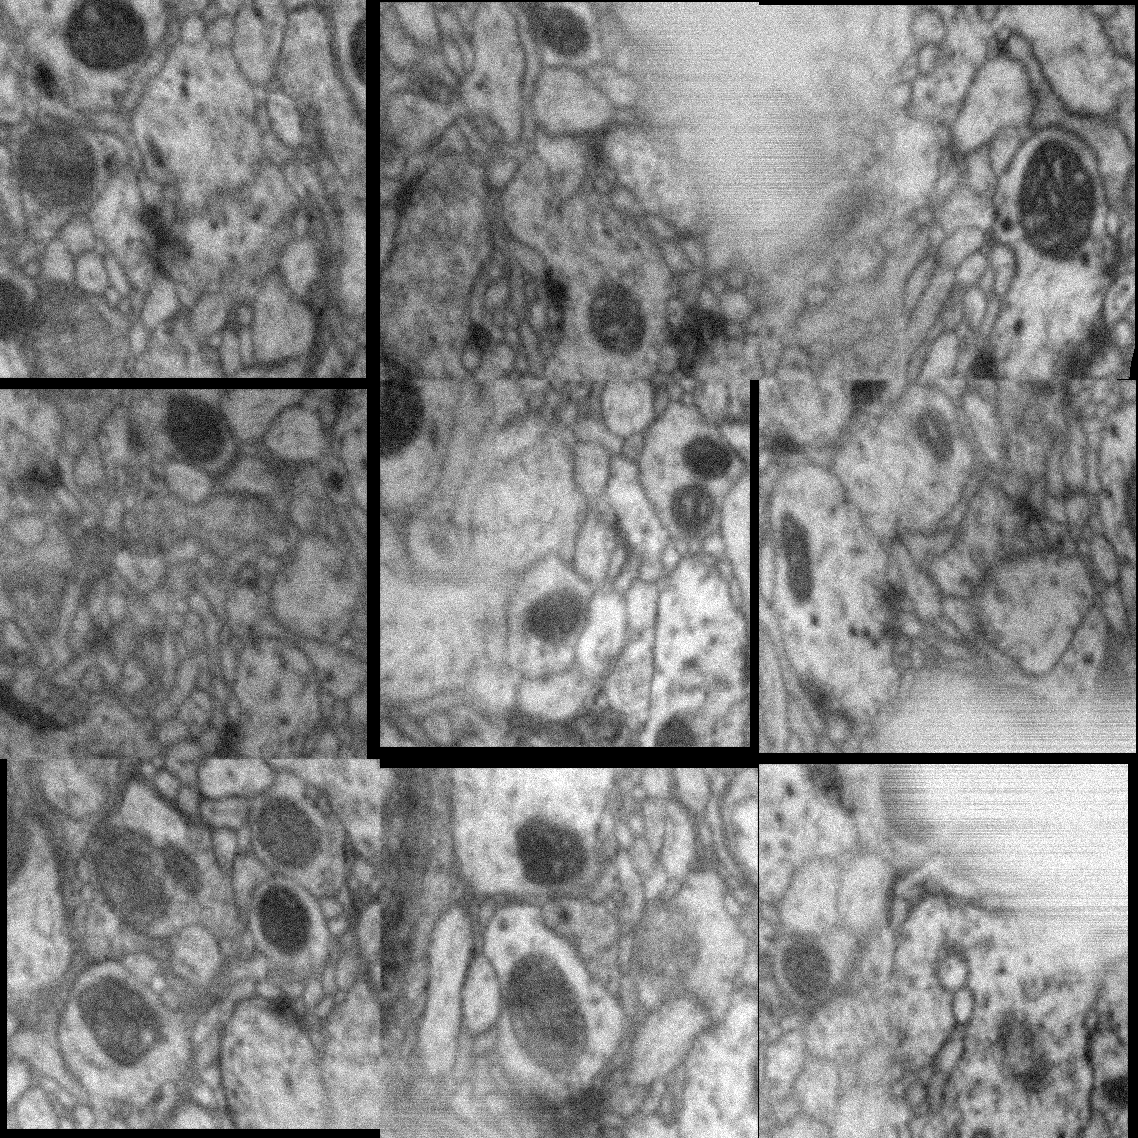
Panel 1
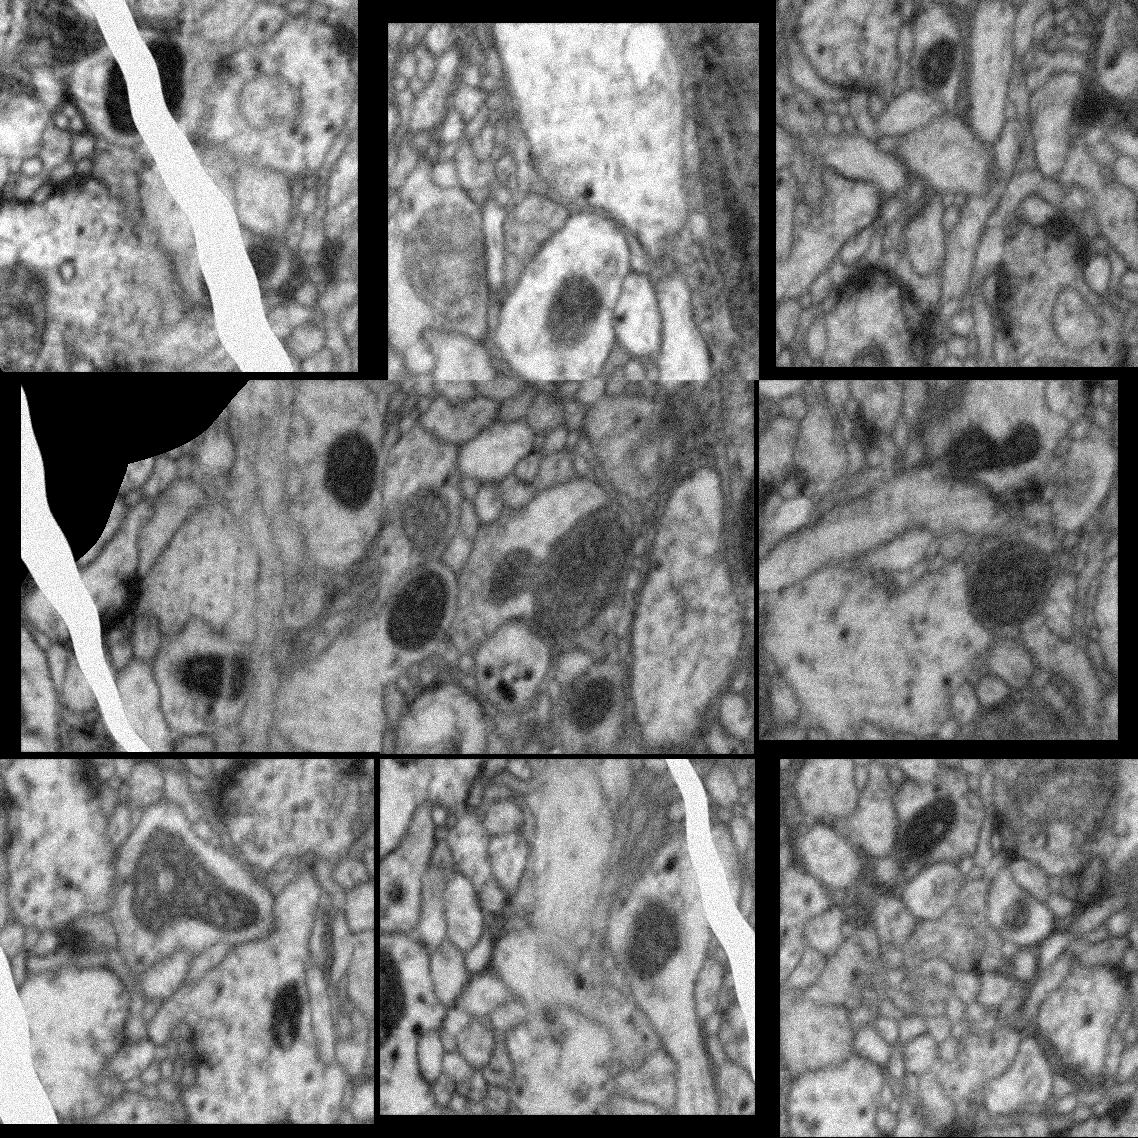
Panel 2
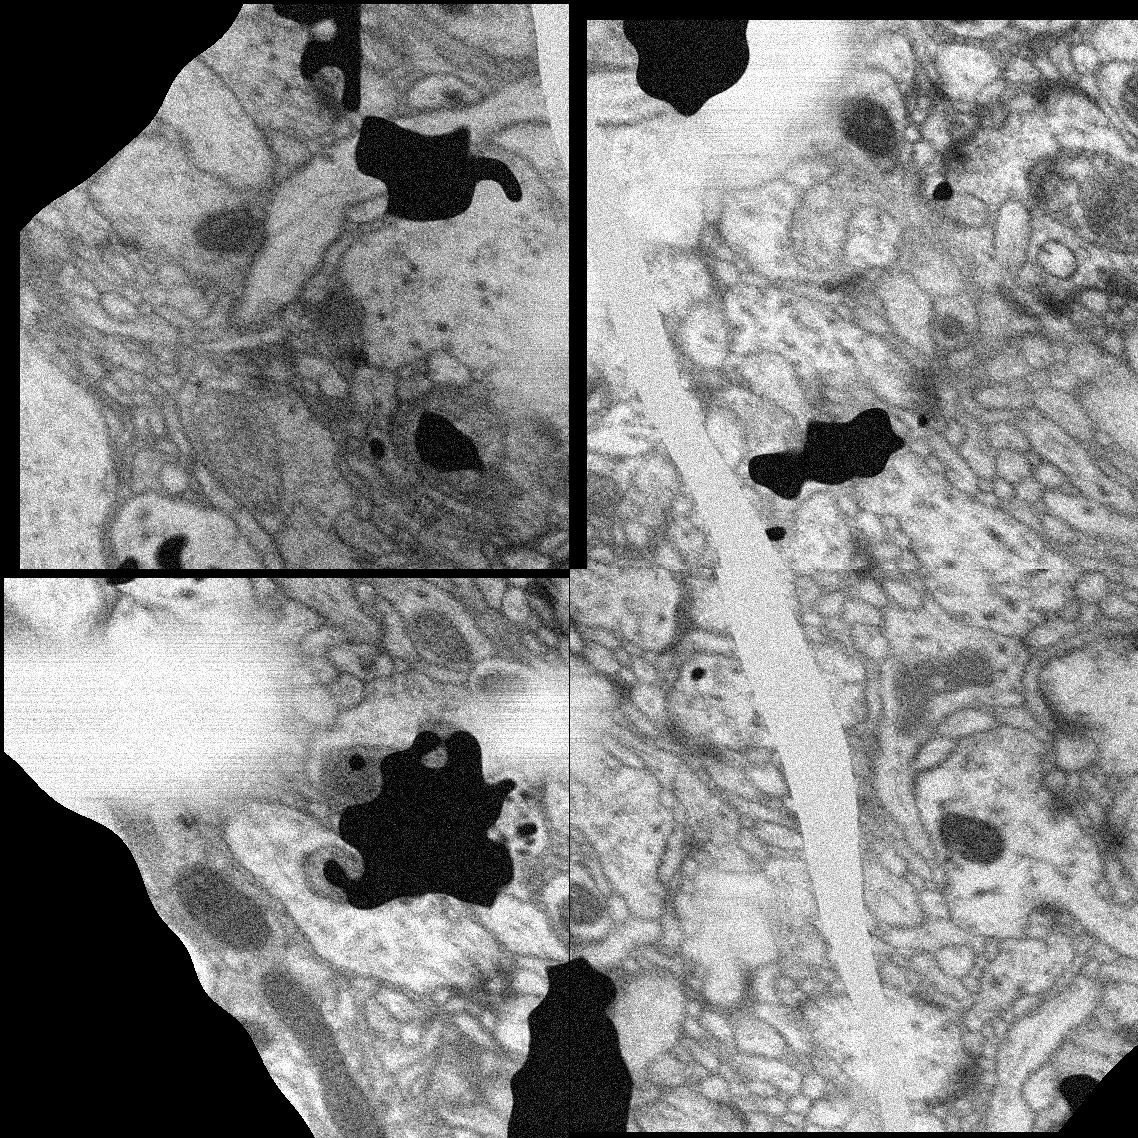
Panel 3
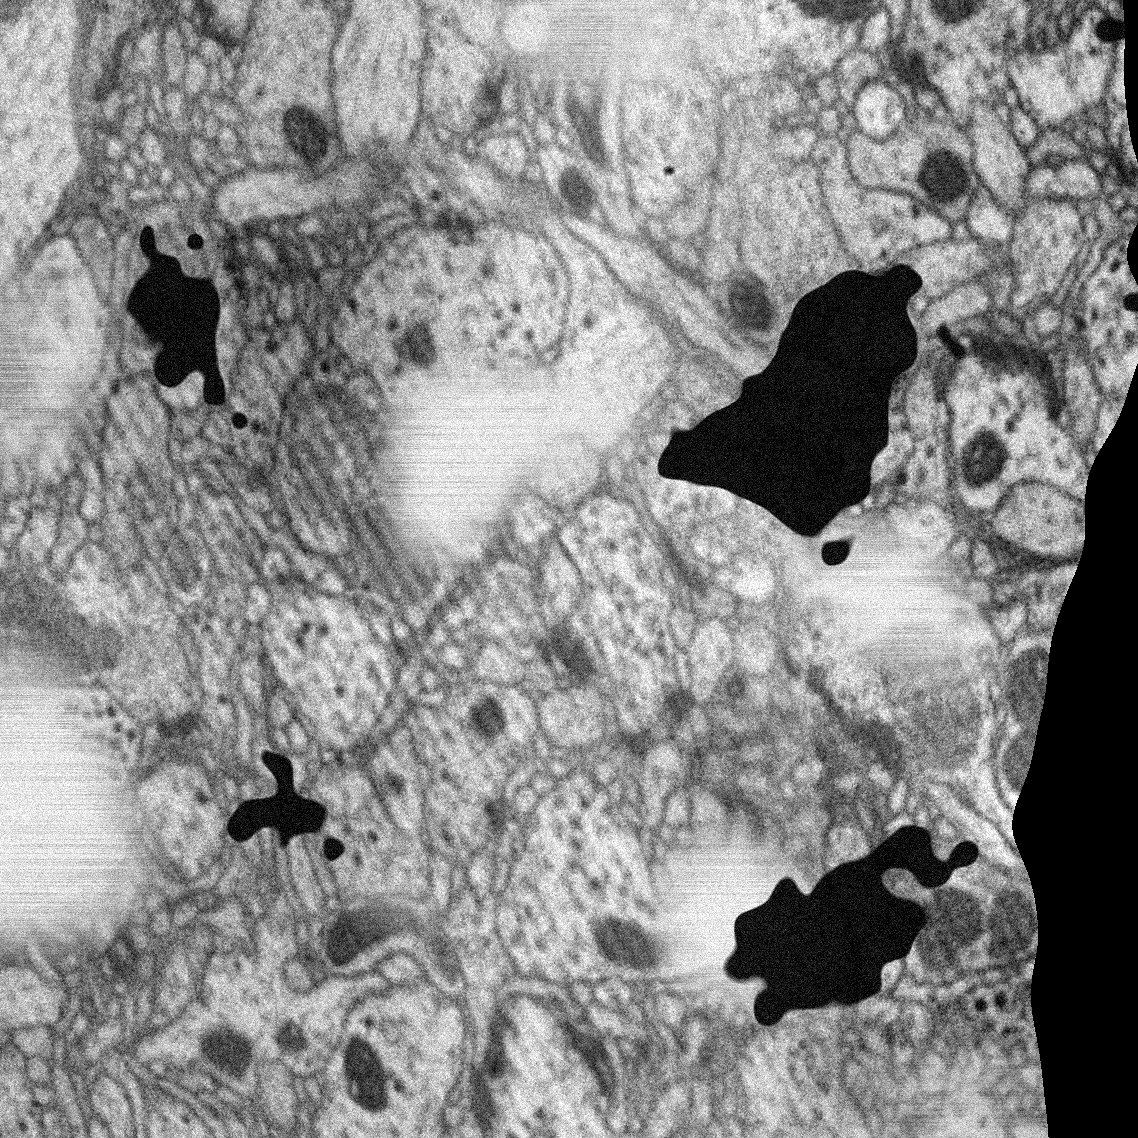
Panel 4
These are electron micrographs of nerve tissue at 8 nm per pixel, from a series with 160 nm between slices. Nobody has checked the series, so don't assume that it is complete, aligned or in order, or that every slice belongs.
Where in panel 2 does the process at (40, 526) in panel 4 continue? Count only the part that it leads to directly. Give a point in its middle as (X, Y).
(559, 469)

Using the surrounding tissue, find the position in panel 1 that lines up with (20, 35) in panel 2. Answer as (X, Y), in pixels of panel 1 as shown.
(639, 738)

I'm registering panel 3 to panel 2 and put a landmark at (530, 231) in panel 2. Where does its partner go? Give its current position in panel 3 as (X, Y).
(162, 479)

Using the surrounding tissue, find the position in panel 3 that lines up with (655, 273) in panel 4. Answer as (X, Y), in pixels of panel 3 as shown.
(615, 99)

